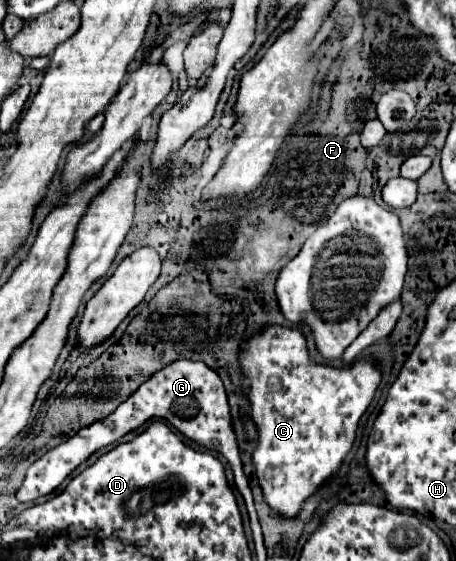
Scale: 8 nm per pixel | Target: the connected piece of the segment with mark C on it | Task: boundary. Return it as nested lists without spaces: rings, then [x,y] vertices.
[[[269,326],[261,334],[249,338],[241,354],[241,368],[245,372],[243,386],[251,400],[251,418],[259,428],[253,466],[257,470],[265,502],[281,516],[297,516],[303,500],[307,500],[317,490],[317,486],[321,486],[339,470],[345,454],[351,450],[359,418],[373,400],[381,374],[371,358],[357,360],[351,368],[329,368],[315,364],[307,354],[303,334],[297,328],[285,326]]]

